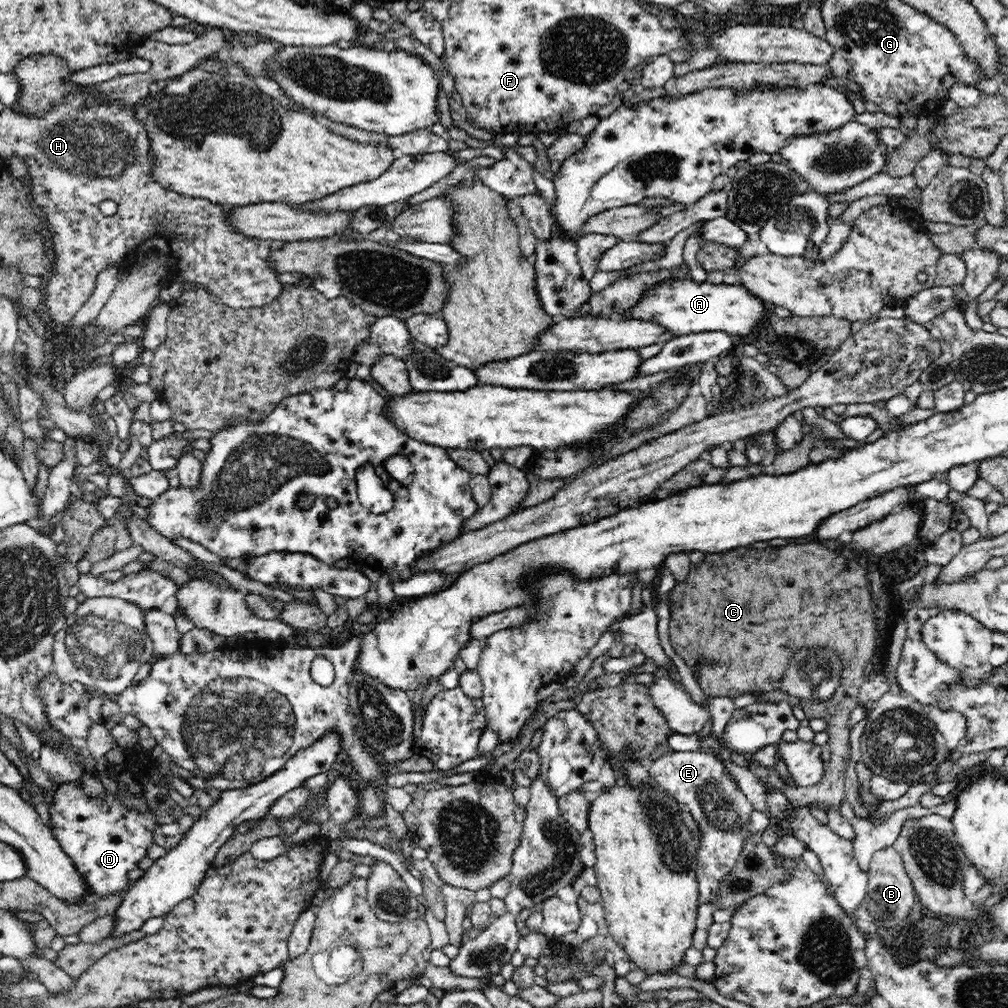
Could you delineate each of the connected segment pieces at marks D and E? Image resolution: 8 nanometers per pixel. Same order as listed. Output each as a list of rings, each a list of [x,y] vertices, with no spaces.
[[[80,779],[68,784],[58,784],[54,790],[54,802],[49,805],[52,820],[50,831],[58,839],[58,843],[62,844],[62,849],[72,857],[74,865],[89,884],[88,894],[82,896],[84,900],[78,900],[76,905],[93,903],[100,897],[128,887],[128,872],[134,870],[137,864],[147,857],[148,846],[154,843],[154,832],[160,833],[158,821],[151,808],[147,806],[147,811],[141,812],[117,803],[118,797],[124,794],[142,798],[117,785],[118,796],[106,793],[103,798],[86,795]]]
[[[672,752],[662,756],[648,770],[657,786],[670,793],[678,802],[687,806],[700,825],[704,836],[698,842],[698,868],[696,872],[702,902],[714,904],[720,882],[732,872],[743,849],[750,813],[754,810],[747,796],[728,775],[725,766],[713,753]]]

